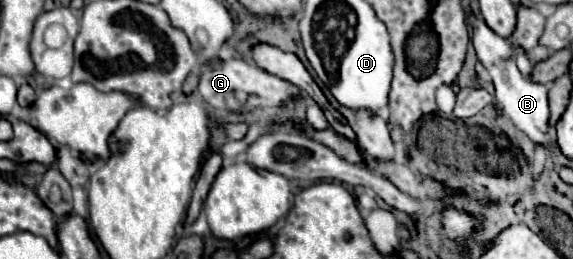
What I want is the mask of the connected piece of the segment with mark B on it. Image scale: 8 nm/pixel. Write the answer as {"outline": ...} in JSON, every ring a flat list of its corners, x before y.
{"outline":[[476,17,472,19,472,25,474,25,474,35,472,35,472,43,474,43,474,49,476,49,476,55,480,59,480,63,484,65,484,69,490,73,492,77,492,83,494,83,494,89,496,89,496,101,502,105,504,113,512,119,512,123,524,131,534,143,542,145,546,151,552,151,554,145,552,145,552,135,550,135,550,109,548,109,548,89,546,85,542,83,534,83,534,81,526,81,512,55,514,55,514,49,512,45,496,35,492,29,488,29,488,25,482,21,482,17]]}

